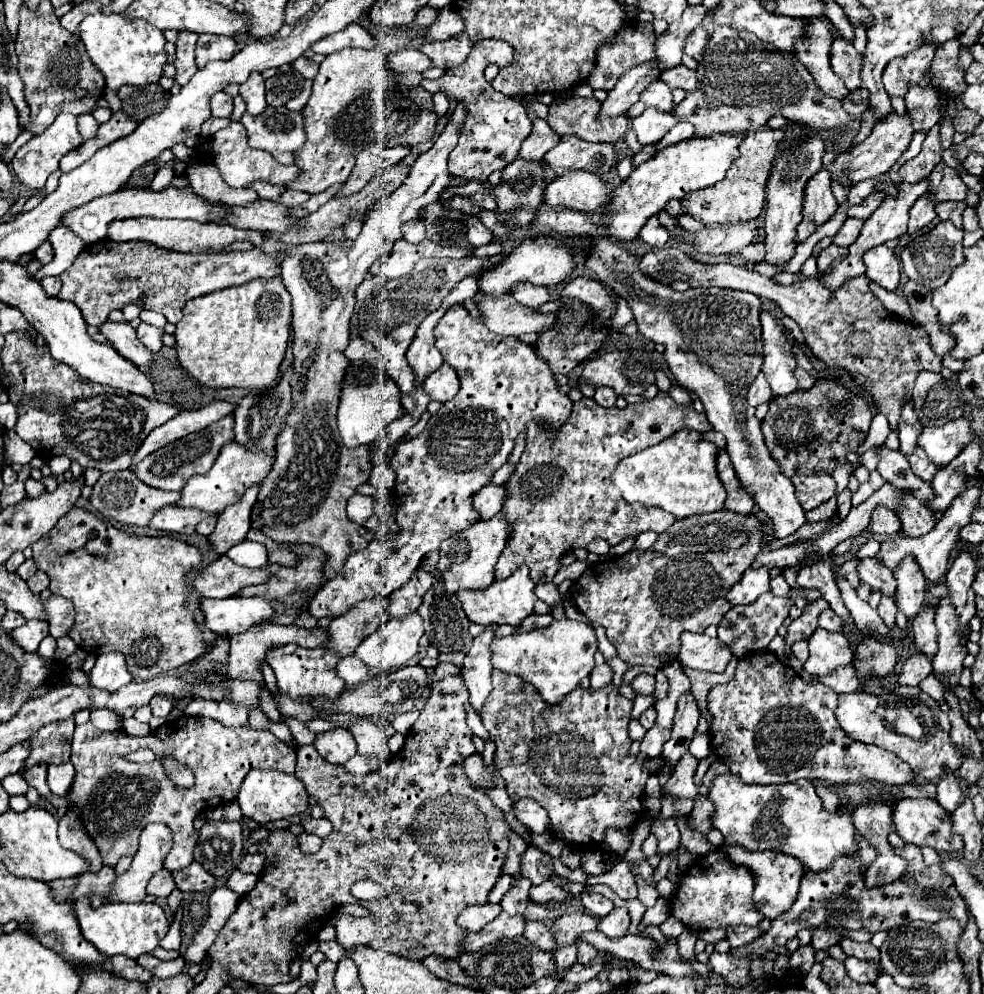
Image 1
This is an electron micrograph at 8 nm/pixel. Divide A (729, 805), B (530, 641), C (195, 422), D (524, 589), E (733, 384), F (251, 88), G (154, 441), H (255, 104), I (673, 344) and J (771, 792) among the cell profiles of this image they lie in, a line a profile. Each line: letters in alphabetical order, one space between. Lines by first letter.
A J
B
C G
D
E I
F H

